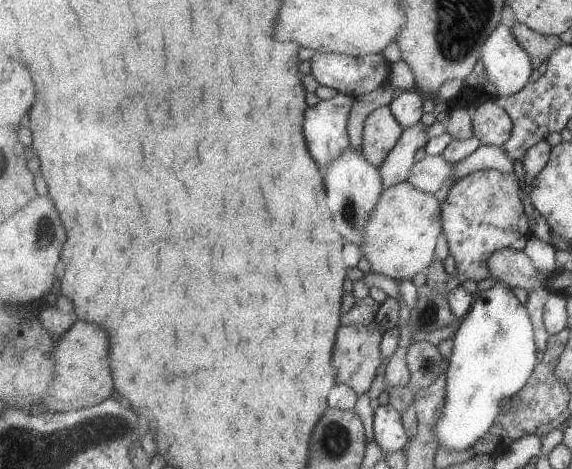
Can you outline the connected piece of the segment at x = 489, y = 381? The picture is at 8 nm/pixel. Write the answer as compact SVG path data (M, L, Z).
M497 281L490 288L483 290L466 317L460 320L453 337L452 354L447 361L448 388L443 417L436 425L438 442L447 449L469 449L480 438L486 435L499 418L503 401L513 397L530 380L537 367L536 333L530 311L523 305L513 287Z

